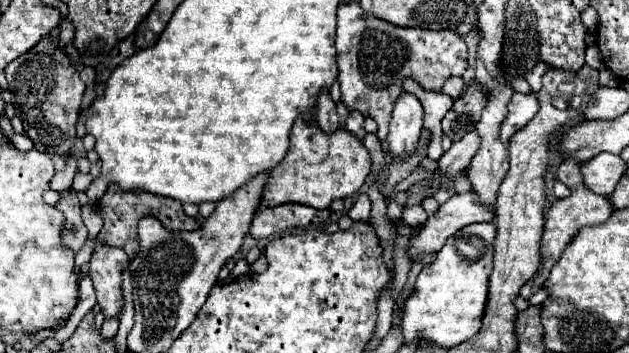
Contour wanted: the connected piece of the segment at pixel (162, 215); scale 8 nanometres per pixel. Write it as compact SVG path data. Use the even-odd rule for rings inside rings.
M109 184L107 192L99 198L95 208L99 210L99 214L103 218L103 230L97 234L97 240L101 244L107 244L107 246L123 248L127 252L129 260L133 260L137 250L139 250L137 222L145 216L157 218L159 222L163 222L163 226L167 230L173 230L173 232L177 232L177 230L199 230L199 222L183 212L181 202L177 202L173 198L151 194L147 190L121 190L121 186L117 186L117 184Z

